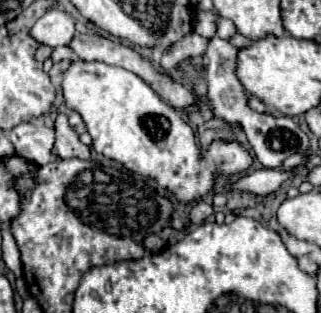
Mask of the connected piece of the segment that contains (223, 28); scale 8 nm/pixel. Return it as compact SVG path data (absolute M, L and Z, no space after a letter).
M217 16L217 36L223 40L229 40L229 36L235 34L235 26L231 24L231 20Z

